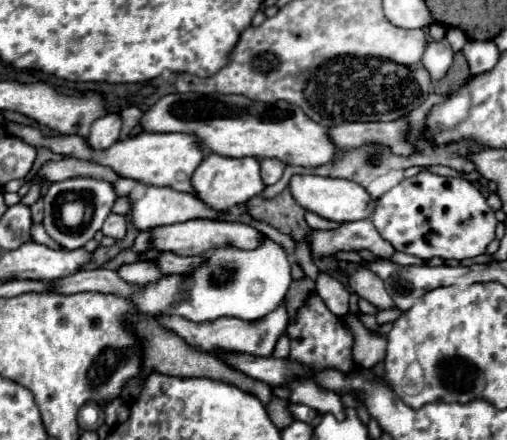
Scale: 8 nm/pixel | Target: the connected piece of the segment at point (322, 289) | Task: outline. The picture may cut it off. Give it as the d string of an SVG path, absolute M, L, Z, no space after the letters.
M325 272L319 274L319 278L315 280L315 284L317 284L315 292L325 300L327 308L329 308L333 314L345 318L345 316L349 314L349 292L347 292L347 288L345 288L341 282L333 280L333 278L331 278L329 274L325 274Z

